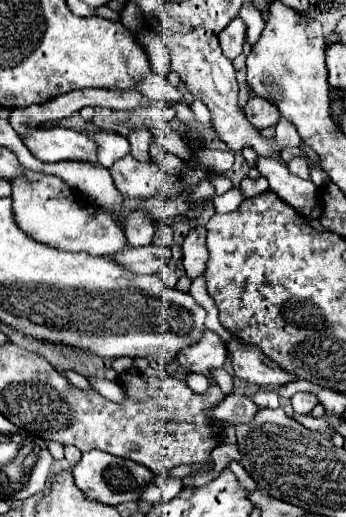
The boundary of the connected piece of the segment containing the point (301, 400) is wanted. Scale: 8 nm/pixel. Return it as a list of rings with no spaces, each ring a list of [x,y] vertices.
[[[296,393],[290,401],[292,401],[294,413],[310,413],[314,409],[314,405],[318,403],[316,395],[312,395],[312,393]]]

